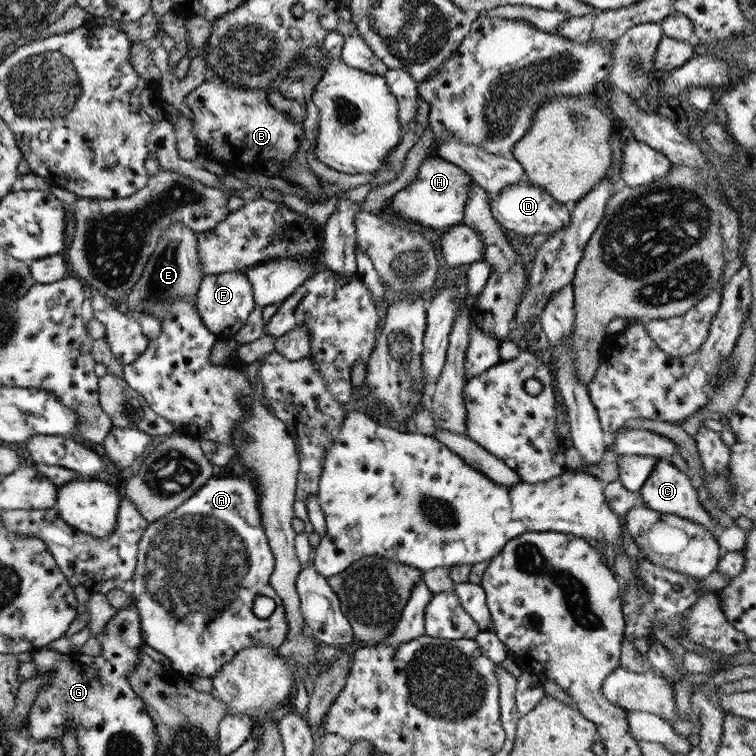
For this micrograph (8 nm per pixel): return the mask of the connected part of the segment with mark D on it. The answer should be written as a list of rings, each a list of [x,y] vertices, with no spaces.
[[[530,182],[507,186],[500,194],[493,196],[491,206],[492,216],[500,225],[524,237],[533,237],[536,234],[548,234],[549,238],[553,237],[559,231],[567,230],[572,220],[571,205],[554,200],[544,188]]]

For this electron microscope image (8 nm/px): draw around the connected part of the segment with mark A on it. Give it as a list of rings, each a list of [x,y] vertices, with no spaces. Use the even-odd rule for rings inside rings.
[[[246,471],[246,474],[238,475],[237,477],[231,475],[224,477],[213,476],[196,491],[196,494],[192,495],[171,514],[156,520],[156,522],[149,523],[138,546],[139,550],[136,558],[138,562],[136,562],[136,568],[134,568],[134,576],[131,578],[132,584],[134,584],[131,596],[136,601],[136,607],[138,607],[144,642],[154,648],[154,650],[164,654],[170,660],[170,666],[182,673],[187,680],[199,676],[213,677],[227,662],[230,662],[233,656],[236,656],[244,648],[262,644],[262,646],[272,646],[272,648],[277,649],[286,642],[286,638],[288,638],[288,621],[286,621],[282,599],[276,594],[271,585],[270,576],[275,567],[275,558],[268,544],[264,525],[262,525],[260,495],[258,495],[258,487],[256,487],[254,475],[247,474]],[[257,596],[268,596],[276,603],[276,607],[269,617],[261,619],[254,614],[253,604]]]

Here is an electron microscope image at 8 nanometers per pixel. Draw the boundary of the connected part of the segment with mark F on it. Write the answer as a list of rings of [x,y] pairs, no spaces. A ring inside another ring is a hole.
[[[244,273],[207,275],[200,281],[196,299],[197,312],[202,321],[221,341],[234,338],[246,323],[249,314],[255,310],[252,283]]]

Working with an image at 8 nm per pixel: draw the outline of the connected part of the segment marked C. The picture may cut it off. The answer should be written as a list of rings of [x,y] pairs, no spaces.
[[[658,460],[654,466],[652,474],[648,476],[639,490],[643,504],[655,512],[666,515],[675,515],[684,518],[693,524],[704,526],[708,532],[715,534],[722,528],[718,525],[712,516],[706,511],[700,501],[700,496],[694,488],[691,479],[680,469],[678,469],[669,460]]]

